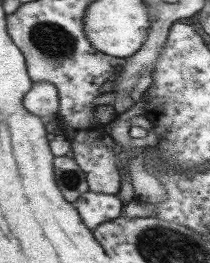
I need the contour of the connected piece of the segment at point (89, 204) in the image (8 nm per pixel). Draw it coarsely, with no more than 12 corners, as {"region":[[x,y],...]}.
{"region":[[90,190],[74,201],[87,227],[120,217],[117,195]]}

